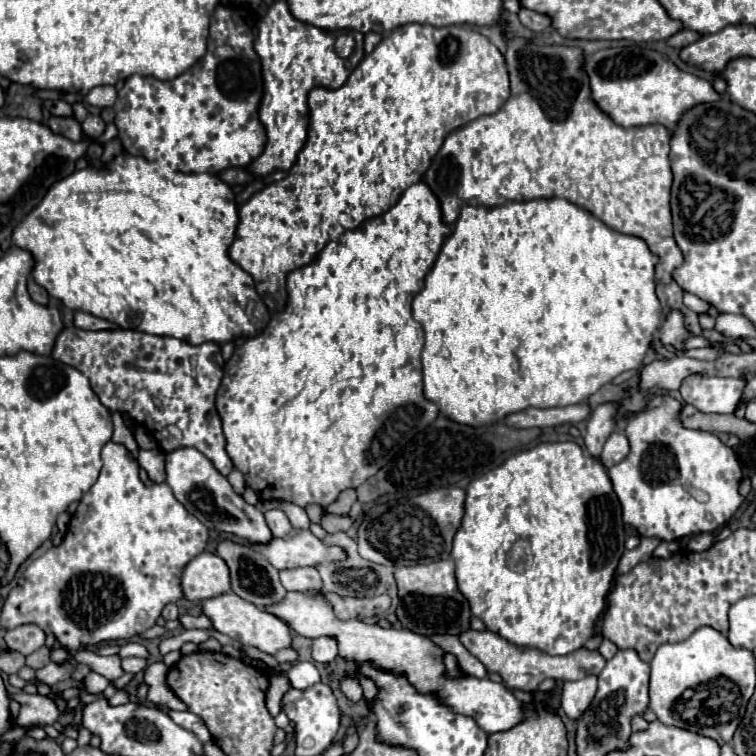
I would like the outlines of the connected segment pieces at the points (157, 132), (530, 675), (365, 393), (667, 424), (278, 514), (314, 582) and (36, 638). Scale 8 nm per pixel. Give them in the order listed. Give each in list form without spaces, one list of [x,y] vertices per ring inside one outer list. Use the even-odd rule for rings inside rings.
[[[216,7],[210,17],[210,37],[208,51],[194,67],[172,81],[160,81],[154,77],[132,75],[126,79],[124,87],[118,91],[114,103],[118,137],[124,151],[130,155],[140,155],[154,163],[166,163],[172,169],[184,173],[218,173],[228,167],[248,167],[262,151],[266,143],[264,125],[258,119],[260,101],[264,95],[262,67],[256,51],[252,49],[254,37],[248,23],[228,7]]]
[[[468,631],[460,635],[460,641],[486,667],[488,673],[498,673],[508,689],[534,691],[548,677],[558,681],[576,681],[586,675],[600,675],[600,671],[606,665],[606,659],[598,651],[590,651],[586,647],[580,647],[568,655],[552,657],[540,649],[516,647],[492,631]]]
[[[422,181],[414,183],[386,213],[366,219],[358,229],[340,235],[338,241],[328,241],[312,263],[294,269],[286,281],[288,303],[284,311],[276,313],[258,337],[244,341],[234,351],[224,367],[224,379],[218,391],[216,409],[222,417],[222,427],[228,443],[226,451],[234,461],[234,467],[244,473],[248,487],[256,491],[260,501],[276,501],[276,497],[280,497],[300,507],[306,507],[308,503],[320,503],[322,507],[328,507],[336,501],[342,489],[356,487],[358,483],[364,483],[368,477],[376,475],[416,433],[426,429],[440,415],[440,409],[432,401],[428,401],[422,391],[420,351],[424,347],[424,331],[420,323],[412,319],[412,299],[424,287],[424,277],[434,267],[434,261],[444,243],[442,239],[446,239],[450,233],[452,229],[442,221],[440,201],[436,199],[436,195],[432,195],[432,189]]]
[[[654,395],[648,405],[626,425],[626,437],[630,441],[628,457],[608,469],[614,491],[622,505],[624,521],[632,525],[640,537],[676,541],[696,533],[714,531],[716,527],[724,525],[744,501],[738,493],[742,471],[734,451],[726,447],[714,433],[686,429],[678,417],[680,411],[682,403],[678,399],[672,399],[670,395]]]
[[[272,509],[272,511],[266,511],[264,517],[266,517],[266,523],[268,523],[270,531],[274,533],[274,537],[286,537],[292,531],[292,525],[284,511]]]
[[[298,567],[298,569],[282,569],[280,581],[288,591],[312,591],[322,589],[322,581],[318,569],[314,567]]]
[[[20,625],[14,629],[8,629],[6,635],[6,647],[12,651],[18,651],[22,655],[30,655],[34,651],[38,651],[40,647],[44,647],[44,631],[36,625]]]

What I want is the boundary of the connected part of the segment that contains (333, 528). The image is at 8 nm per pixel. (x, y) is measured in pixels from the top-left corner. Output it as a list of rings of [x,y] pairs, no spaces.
[[[322,513],[322,519],[320,519],[320,525],[328,531],[328,533],[338,533],[338,531],[346,531],[352,527],[352,521],[350,517],[340,517],[340,515],[332,515],[332,513]]]

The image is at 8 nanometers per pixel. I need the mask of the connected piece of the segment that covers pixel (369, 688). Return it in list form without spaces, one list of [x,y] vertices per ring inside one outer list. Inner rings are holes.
[[[356,673],[356,677],[360,679],[360,687],[362,687],[362,691],[364,691],[364,699],[366,699],[368,703],[372,703],[372,701],[376,699],[376,695],[378,695],[376,683],[372,683],[372,679],[368,679],[368,677],[360,675],[360,673]]]

